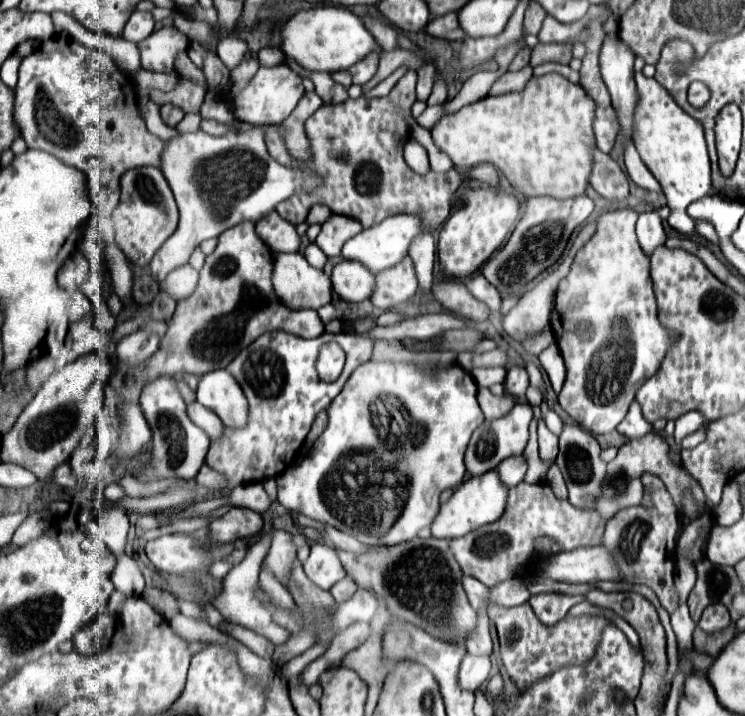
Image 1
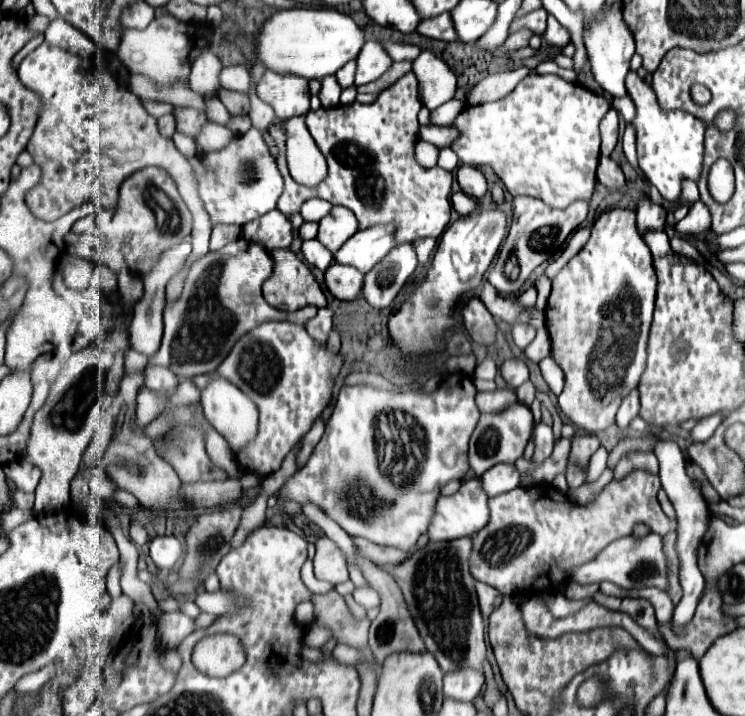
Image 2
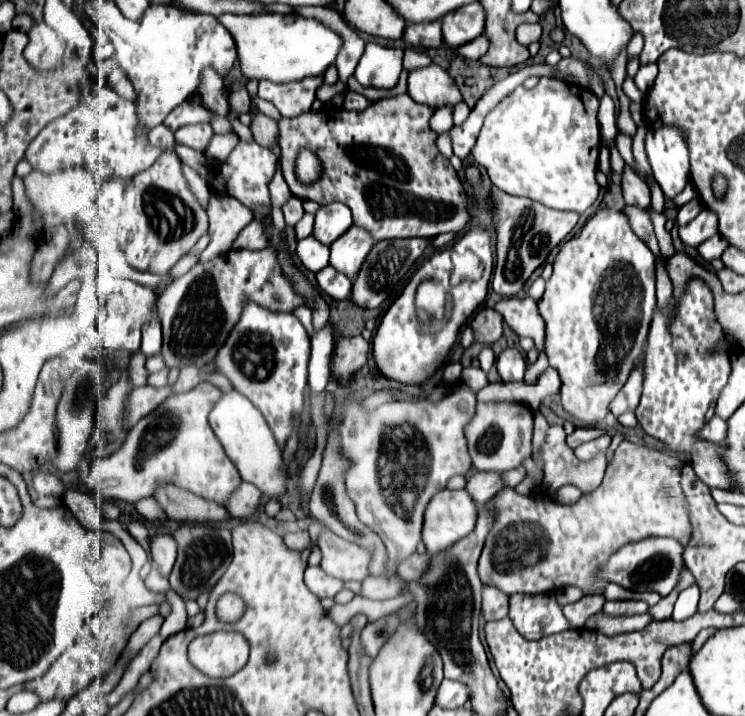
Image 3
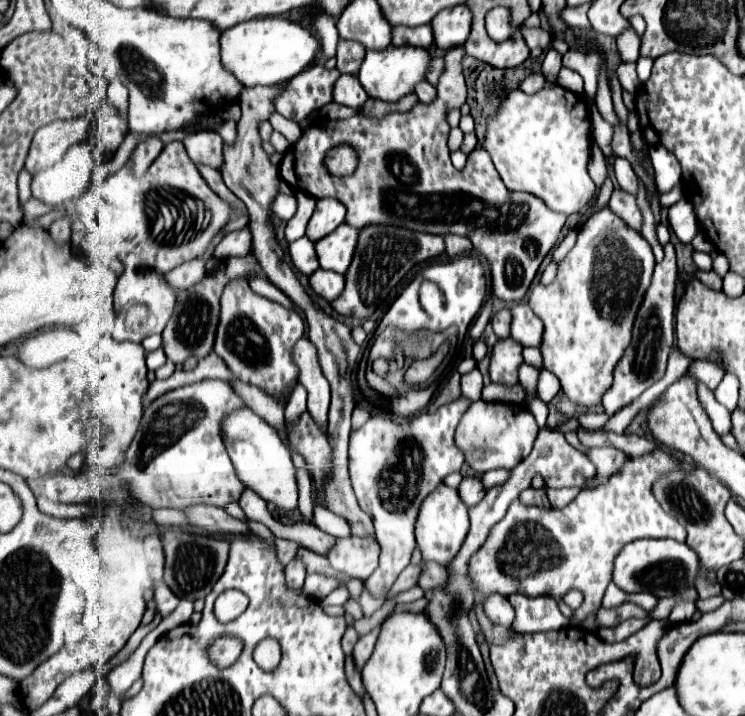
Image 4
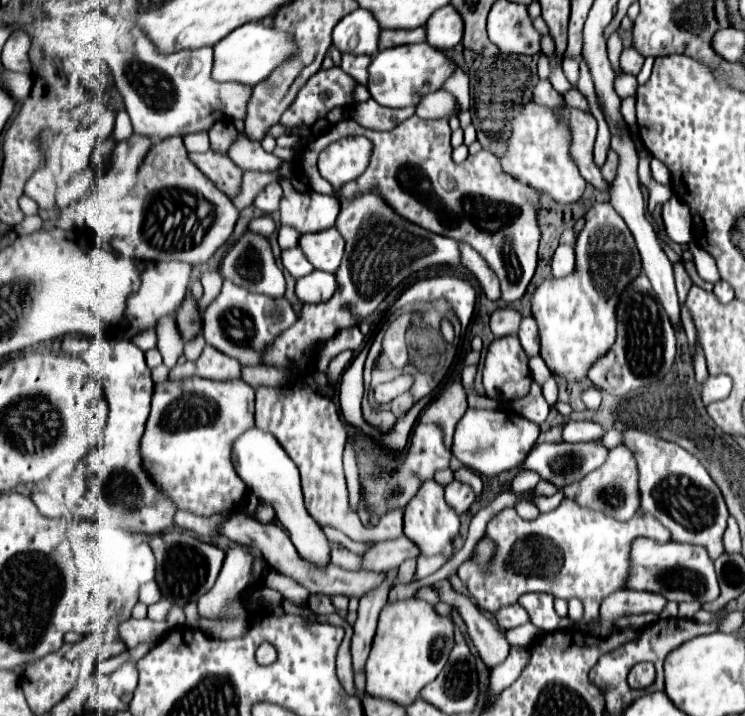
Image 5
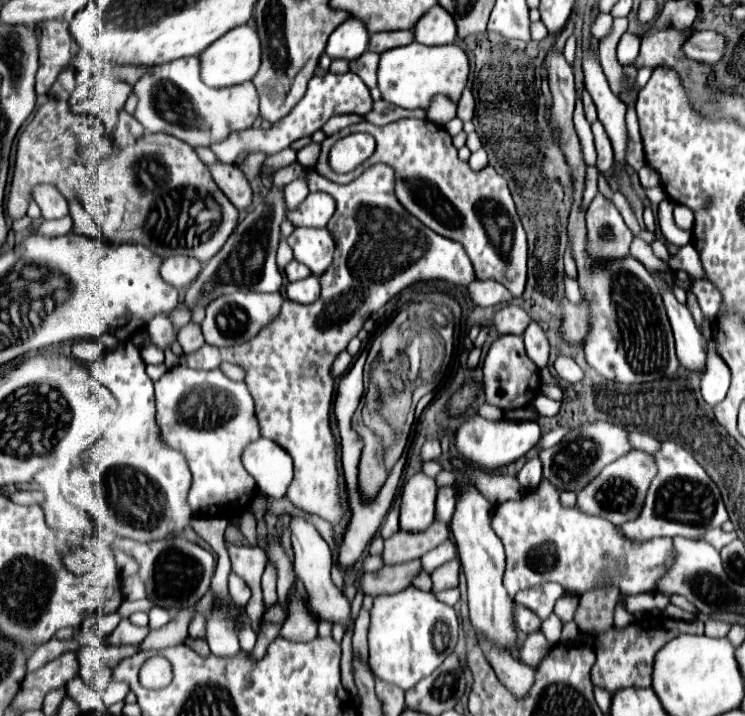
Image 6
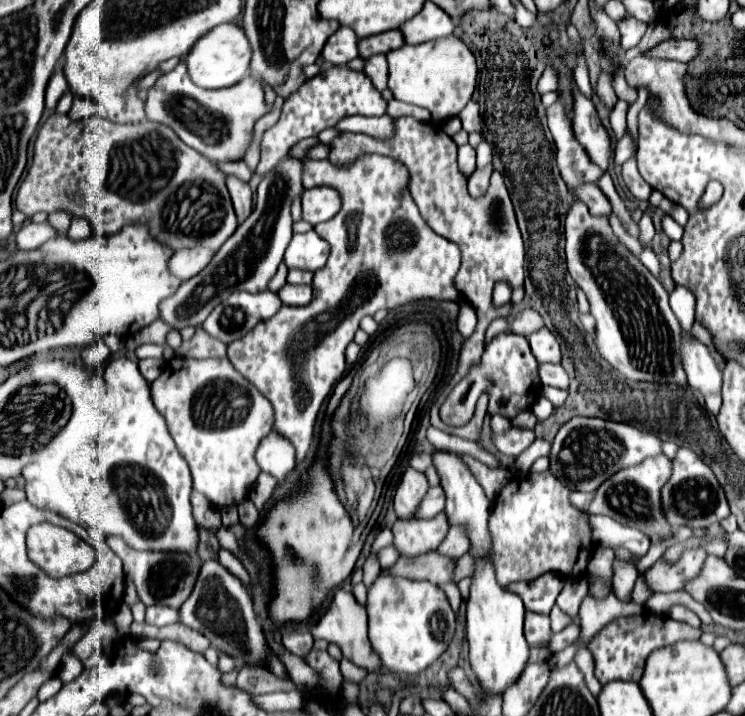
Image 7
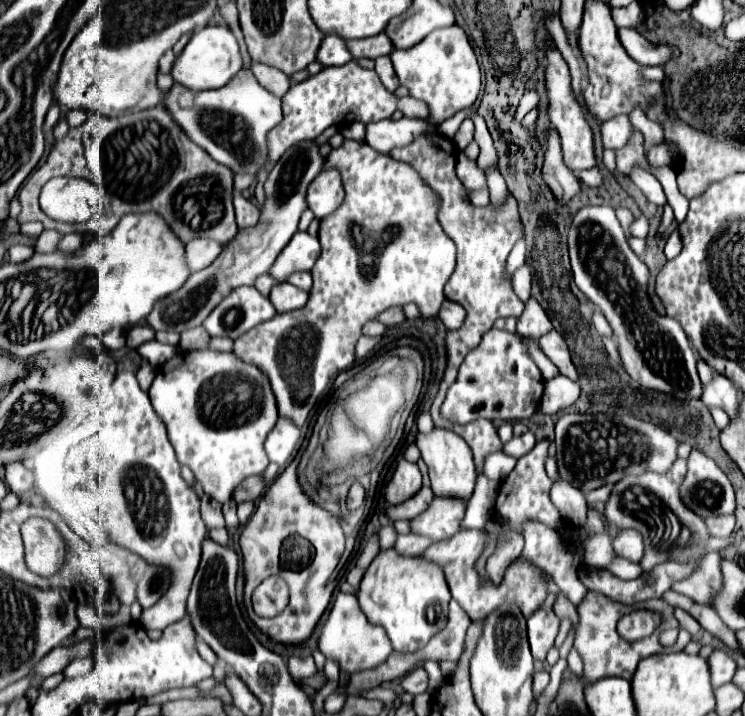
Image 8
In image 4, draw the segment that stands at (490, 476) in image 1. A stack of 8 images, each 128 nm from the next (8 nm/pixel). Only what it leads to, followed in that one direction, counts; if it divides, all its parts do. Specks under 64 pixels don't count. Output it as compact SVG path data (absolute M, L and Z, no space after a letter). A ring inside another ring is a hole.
M440 484L440 488L436 488L436 492L432 492L432 496L428 496L428 500L424 500L424 504L420 506L420 516L416 524L416 544L422 552L422 558L448 564L448 560L452 560L452 556L456 556L456 552L460 550L460 544L464 542L468 530L468 506L462 502L456 488Z

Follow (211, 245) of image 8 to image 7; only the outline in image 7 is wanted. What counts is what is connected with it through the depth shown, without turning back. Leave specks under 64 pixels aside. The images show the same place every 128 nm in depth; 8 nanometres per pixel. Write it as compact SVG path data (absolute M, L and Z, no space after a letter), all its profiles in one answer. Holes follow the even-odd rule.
M186 248L180 252L174 252L170 258L170 272L180 280L190 280L200 270L206 268L206 264L212 260L214 252L208 252L208 248Z

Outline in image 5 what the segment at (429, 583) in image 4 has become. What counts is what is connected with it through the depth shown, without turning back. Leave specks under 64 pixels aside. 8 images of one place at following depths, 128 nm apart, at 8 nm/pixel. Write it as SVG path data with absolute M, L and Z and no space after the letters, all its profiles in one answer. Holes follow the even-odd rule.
M440 580L434 584L434 590L440 596L440 602L450 604L454 610L458 610L458 614L462 616L464 624L468 626L468 634L474 642L474 646L480 652L480 658L484 660L484 664L488 668L494 668L496 664L504 662L508 656L508 642L504 640L504 636L496 630L496 626L462 594L454 592L448 580Z

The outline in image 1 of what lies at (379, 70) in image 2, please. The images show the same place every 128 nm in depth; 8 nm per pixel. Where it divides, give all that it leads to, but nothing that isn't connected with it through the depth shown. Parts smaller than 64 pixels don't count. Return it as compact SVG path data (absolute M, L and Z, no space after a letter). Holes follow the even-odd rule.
M376 52L376 56L368 56L368 60L362 60L362 62L354 64L350 68L352 82L354 84L366 84L376 74L376 60L378 60L378 52Z

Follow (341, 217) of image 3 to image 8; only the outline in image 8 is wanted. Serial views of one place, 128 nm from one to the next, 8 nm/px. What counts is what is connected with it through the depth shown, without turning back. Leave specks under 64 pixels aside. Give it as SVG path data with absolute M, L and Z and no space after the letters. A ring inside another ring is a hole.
M320 172L308 186L306 202L314 212L316 220L332 214L344 200L344 188L338 172Z

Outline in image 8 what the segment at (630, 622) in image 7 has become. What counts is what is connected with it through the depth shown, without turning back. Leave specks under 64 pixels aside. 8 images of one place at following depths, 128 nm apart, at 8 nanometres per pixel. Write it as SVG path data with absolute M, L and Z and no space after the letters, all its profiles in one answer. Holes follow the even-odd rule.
M588 592L586 600L578 606L578 614L580 614L580 624L576 628L576 638L574 638L574 648L580 652L582 660L584 660L584 676L590 680L590 682L596 682L596 680L602 680L606 676L618 676L618 678L624 678L624 680L632 680L636 668L638 668L638 662L646 656L652 656L652 654L660 654L660 652L666 652L666 650L684 650L686 644L692 640L692 636L680 628L678 620L674 618L672 614L672 606L664 604L662 598L652 598L652 600L646 600L646 602L640 602L640 604L620 604L620 602L614 602L602 594L596 594L596 592ZM634 610L650 610L650 612L658 612L660 614L660 626L648 636L648 638L642 638L638 642L626 642L618 630L616 630L616 624L618 620L624 616L624 614L630 614ZM668 628L678 628L678 640L674 644L674 648L662 648L660 642L658 642L658 634L662 630L668 630Z

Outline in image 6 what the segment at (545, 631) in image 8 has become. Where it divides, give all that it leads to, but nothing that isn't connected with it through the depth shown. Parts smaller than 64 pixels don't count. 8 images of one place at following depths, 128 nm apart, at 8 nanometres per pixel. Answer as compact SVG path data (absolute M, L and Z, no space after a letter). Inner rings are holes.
M516 604L514 606L514 624L518 630L522 630L524 634L530 634L530 632L538 632L540 628L540 620L532 614L532 610Z

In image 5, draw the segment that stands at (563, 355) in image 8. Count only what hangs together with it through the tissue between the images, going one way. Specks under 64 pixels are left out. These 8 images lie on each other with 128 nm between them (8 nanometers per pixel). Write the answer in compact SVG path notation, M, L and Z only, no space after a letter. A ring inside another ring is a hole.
M530 314L522 316L522 324L520 324L517 336L529 357L540 353L538 326Z

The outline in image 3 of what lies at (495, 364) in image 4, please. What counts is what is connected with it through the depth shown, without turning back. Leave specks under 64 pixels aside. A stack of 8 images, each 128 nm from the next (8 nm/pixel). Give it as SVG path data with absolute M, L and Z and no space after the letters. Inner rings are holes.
M506 348L496 360L496 368L504 382L520 382L526 374L526 360L516 348Z

